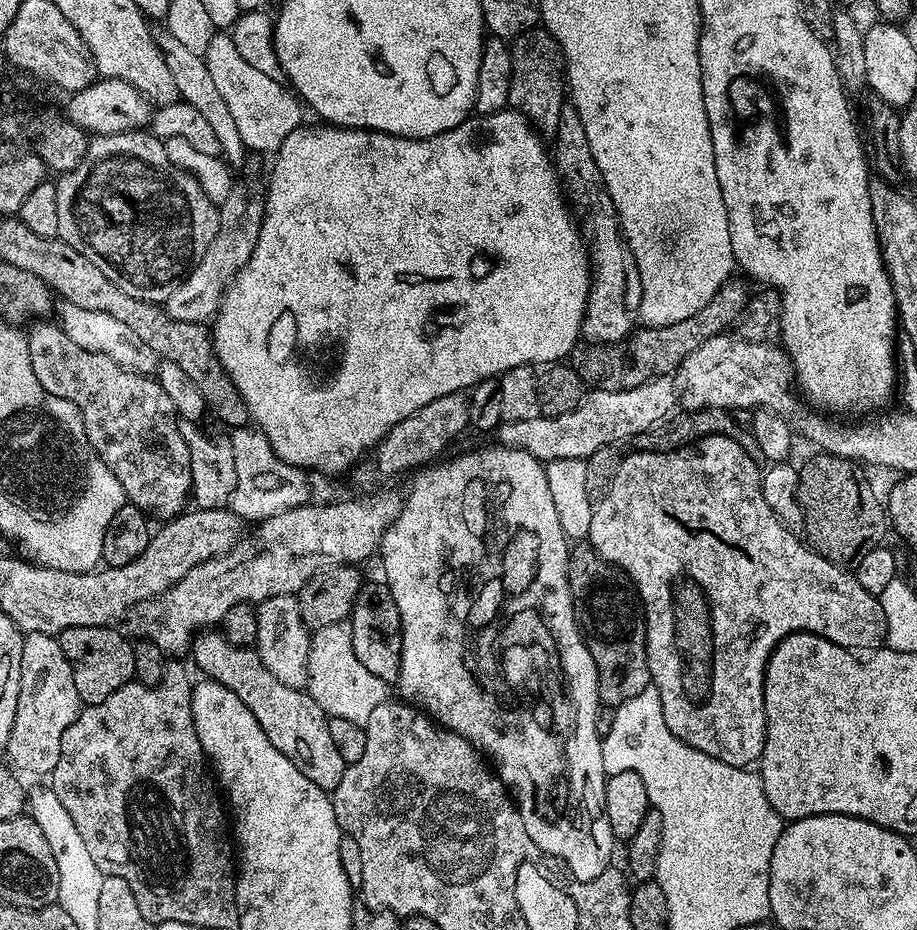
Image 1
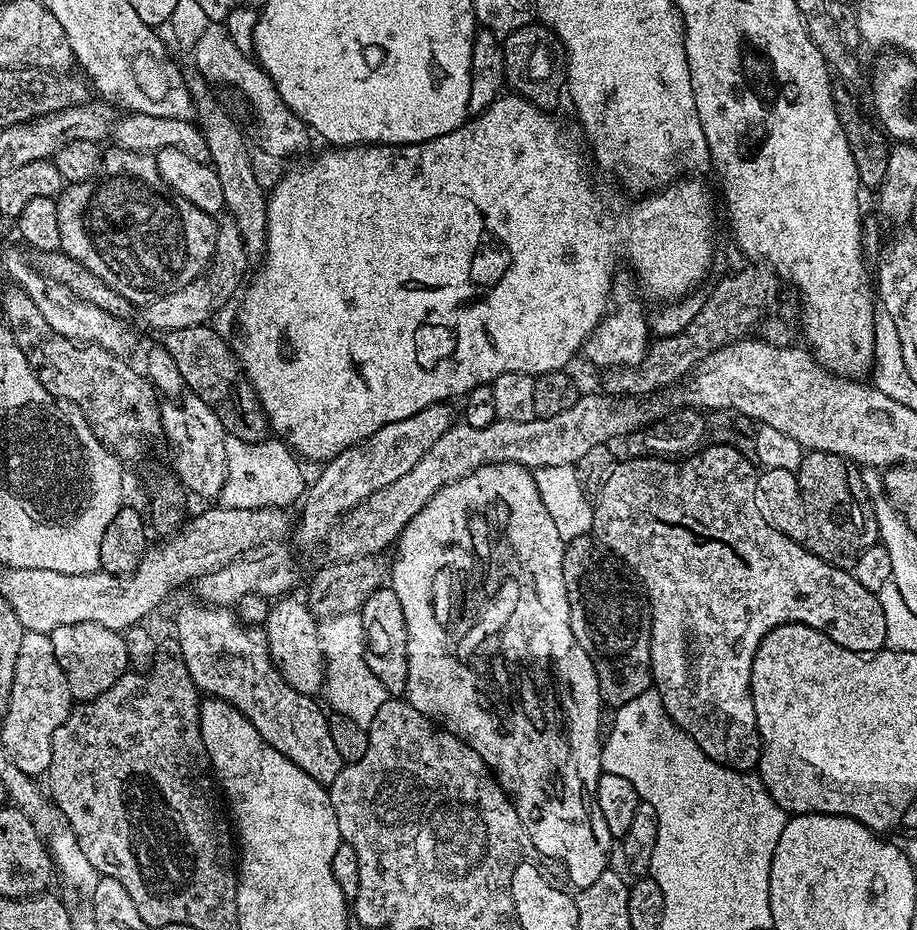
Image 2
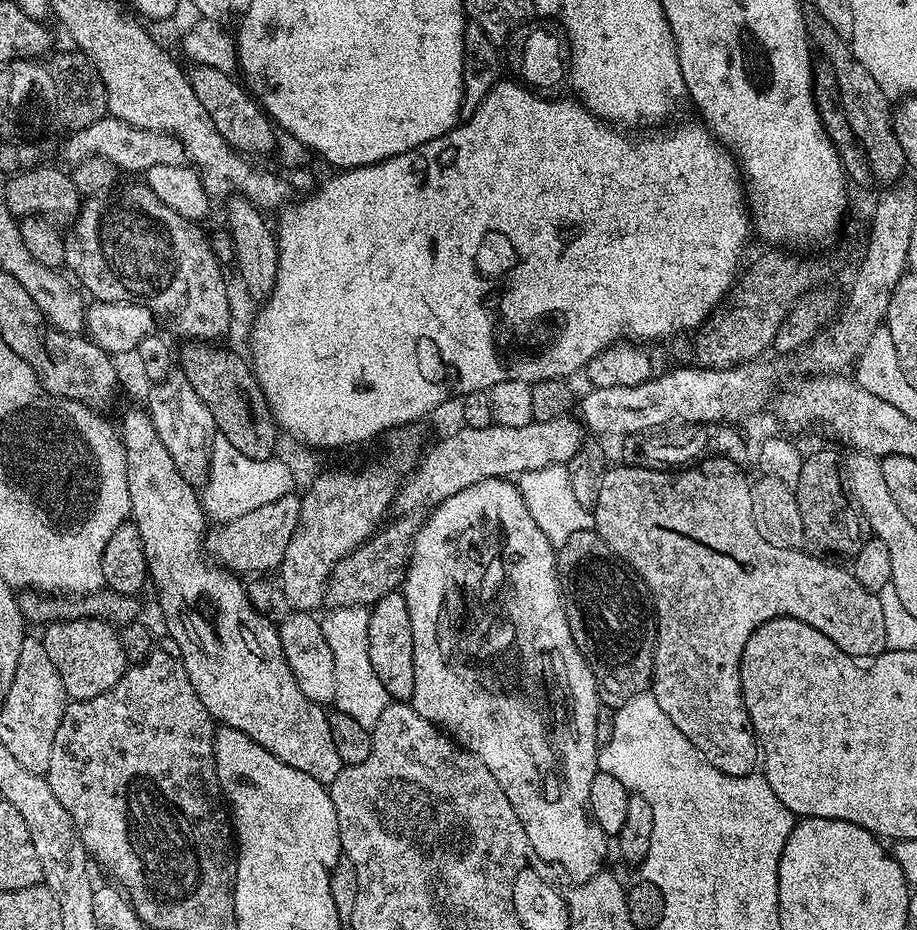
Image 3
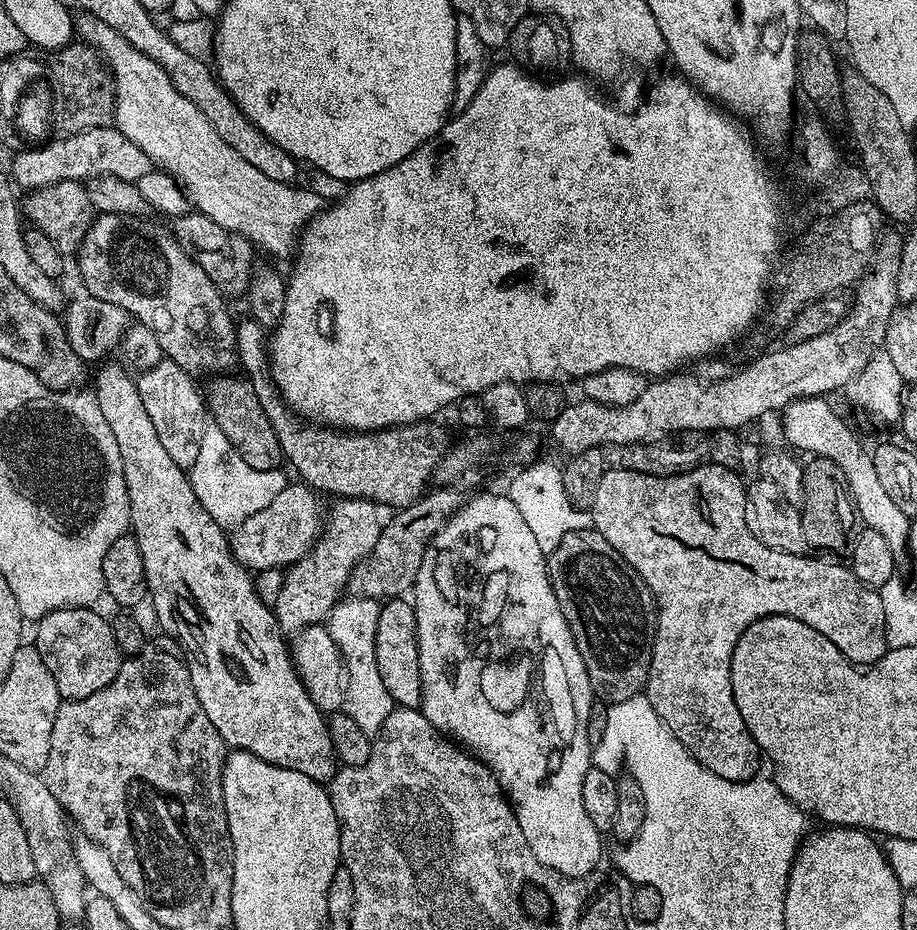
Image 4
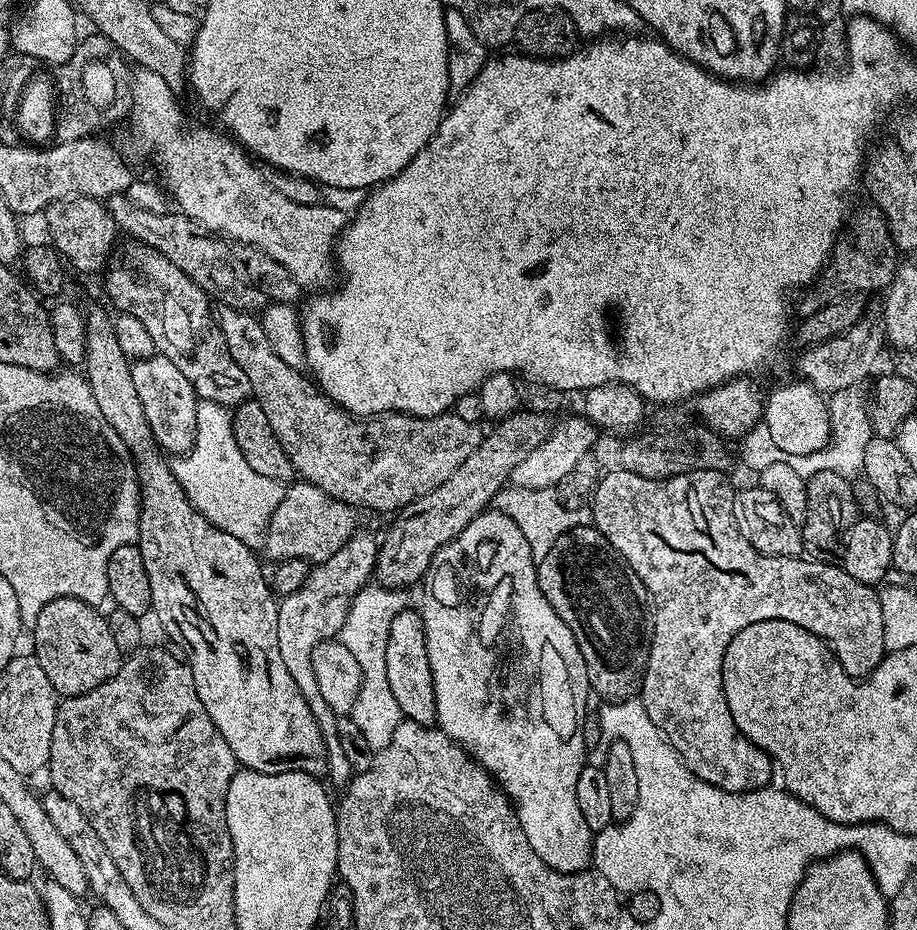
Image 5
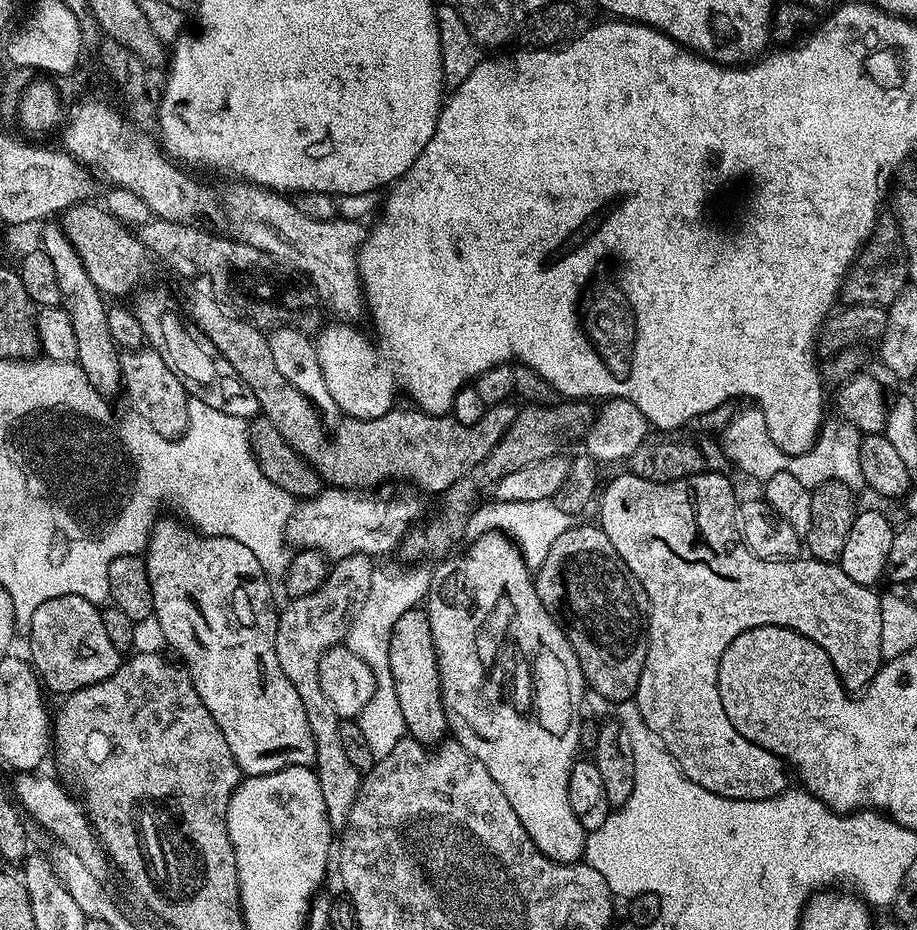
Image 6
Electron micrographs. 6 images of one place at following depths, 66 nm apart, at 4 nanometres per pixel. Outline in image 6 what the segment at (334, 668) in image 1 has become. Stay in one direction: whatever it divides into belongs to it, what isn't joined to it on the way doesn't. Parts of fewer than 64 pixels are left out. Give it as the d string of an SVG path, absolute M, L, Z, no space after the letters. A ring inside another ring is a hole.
M412 562L404 568L377 567L370 578L370 594L366 594L366 602L356 611L356 617L348 628L346 647L374 674L374 694L366 706L362 706L359 716L355 717L358 730L362 730L370 750L374 750L377 760L386 758L398 742L406 738L402 706L398 706L398 694L394 690L394 674L390 674L390 634L394 630L394 622L406 614L406 610L417 607L427 597L432 585L432 568L420 562Z

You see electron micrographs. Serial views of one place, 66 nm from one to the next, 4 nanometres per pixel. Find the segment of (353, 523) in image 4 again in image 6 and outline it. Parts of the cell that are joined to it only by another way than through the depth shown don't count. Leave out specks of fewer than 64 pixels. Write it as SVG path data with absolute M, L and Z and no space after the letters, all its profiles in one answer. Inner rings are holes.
M354 554L350 558L342 558L335 561L328 569L326 582L314 594L297 596L289 599L284 612L279 613L276 621L276 653L278 654L278 666L282 666L282 674L294 682L294 690L298 690L298 698L302 698L302 706L306 706L306 722L310 722L310 734L314 734L314 750L316 762L314 771L318 778L318 786L322 786L322 802L326 802L326 814L333 830L342 830L348 824L350 810L358 798L362 774L350 762L346 750L342 747L342 738L338 734L342 717L334 710L330 698L322 694L322 682L318 678L318 664L322 654L330 650L334 645L341 643L347 637L348 628L352 619L356 617L356 611L366 602L366 594L370 594L370 578L374 571L373 557Z

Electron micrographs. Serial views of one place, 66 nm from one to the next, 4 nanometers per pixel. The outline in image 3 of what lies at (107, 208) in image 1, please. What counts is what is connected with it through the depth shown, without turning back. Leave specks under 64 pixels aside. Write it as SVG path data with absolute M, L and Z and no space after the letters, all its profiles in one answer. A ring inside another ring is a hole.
M140 182L136 184L128 192L128 212L88 212L81 211L71 225L70 234L64 236L64 262L67 271L78 281L79 287L83 289L93 301L97 300L125 300L127 304L144 304L157 317L165 316L168 324L183 339L188 342L216 342L219 336L224 336L228 332L228 323L232 320L232 308L228 305L228 288L224 285L224 276L220 273L220 264L216 261L216 256L212 253L212 248L208 245L208 240L204 237L204 232L200 229L199 223L182 218L182 214L178 214L174 210L170 210L170 206L166 206L166 202L162 202L154 194L154 190L150 190L147 183Z

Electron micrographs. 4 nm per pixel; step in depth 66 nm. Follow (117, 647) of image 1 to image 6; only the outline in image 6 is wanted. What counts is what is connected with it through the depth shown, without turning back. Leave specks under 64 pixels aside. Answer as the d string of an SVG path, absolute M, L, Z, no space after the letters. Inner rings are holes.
M59 596L42 602L34 610L26 640L32 643L30 660L36 675L49 693L67 694L94 686L110 678L122 663L122 653L114 648L106 634L101 609L81 596Z

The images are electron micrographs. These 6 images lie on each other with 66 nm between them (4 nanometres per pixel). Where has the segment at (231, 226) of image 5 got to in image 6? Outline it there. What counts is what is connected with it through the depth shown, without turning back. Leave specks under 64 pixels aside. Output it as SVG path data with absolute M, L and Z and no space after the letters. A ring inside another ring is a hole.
M236 182L236 185L224 196L224 208L228 211L228 220L236 227L235 235L245 244L254 246L276 260L282 260L289 268L301 272L311 282L316 293L320 295L323 307L337 312L344 322L356 322L360 315L365 315L366 301L364 285L360 279L360 247L364 245L366 235L365 225L359 220L337 218L334 220L319 220L306 218L302 210L287 195L277 194L263 188L255 187L247 182Z

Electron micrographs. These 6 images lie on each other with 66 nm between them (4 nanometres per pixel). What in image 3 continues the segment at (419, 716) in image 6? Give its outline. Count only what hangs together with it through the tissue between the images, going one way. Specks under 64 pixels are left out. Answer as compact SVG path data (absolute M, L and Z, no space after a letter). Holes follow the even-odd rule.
M403 591L388 592L380 601L371 605L368 617L370 666L374 666L378 682L386 686L386 694L393 701L411 701L414 694L414 634L410 626L410 610L406 606Z

